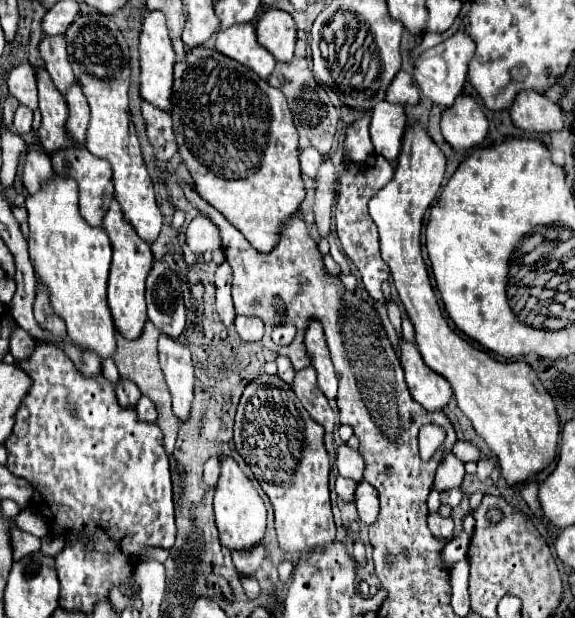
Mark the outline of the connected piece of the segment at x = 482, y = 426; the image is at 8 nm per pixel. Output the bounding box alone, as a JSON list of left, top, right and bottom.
[369,120,559,486]

